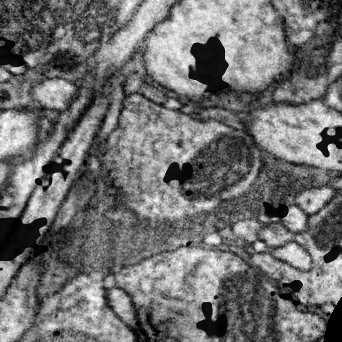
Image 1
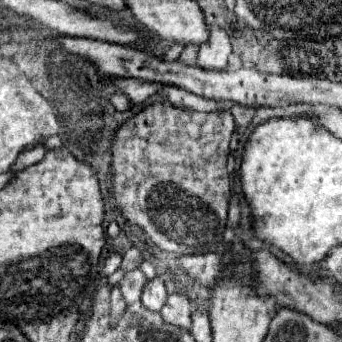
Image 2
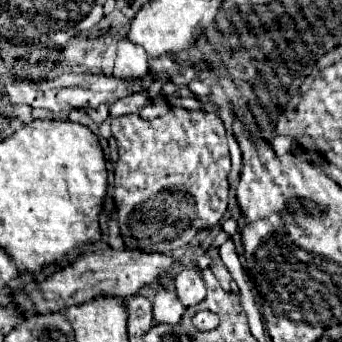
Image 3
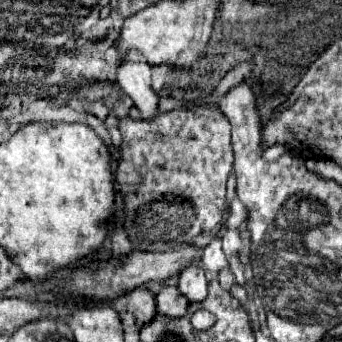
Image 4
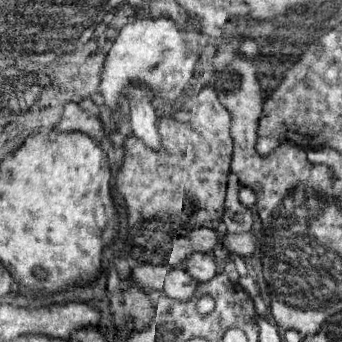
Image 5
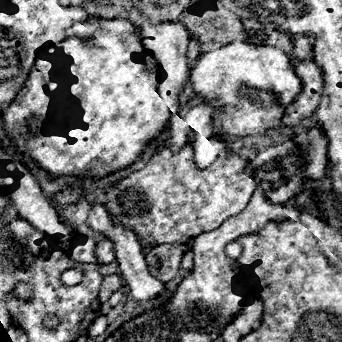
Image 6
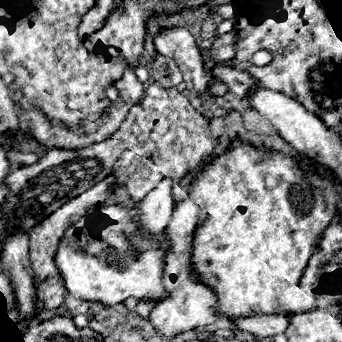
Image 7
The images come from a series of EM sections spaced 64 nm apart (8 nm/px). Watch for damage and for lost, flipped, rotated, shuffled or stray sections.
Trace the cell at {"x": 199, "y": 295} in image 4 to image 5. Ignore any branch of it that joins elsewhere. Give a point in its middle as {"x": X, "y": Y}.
{"x": 201, "y": 266}

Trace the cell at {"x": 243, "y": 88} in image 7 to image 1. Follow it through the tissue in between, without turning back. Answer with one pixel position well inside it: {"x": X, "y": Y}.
{"x": 311, "y": 201}

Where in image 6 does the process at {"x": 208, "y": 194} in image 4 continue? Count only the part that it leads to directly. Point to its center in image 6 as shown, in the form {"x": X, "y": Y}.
{"x": 170, "y": 200}

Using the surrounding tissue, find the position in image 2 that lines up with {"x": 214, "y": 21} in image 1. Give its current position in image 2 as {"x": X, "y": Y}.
{"x": 326, "y": 176}

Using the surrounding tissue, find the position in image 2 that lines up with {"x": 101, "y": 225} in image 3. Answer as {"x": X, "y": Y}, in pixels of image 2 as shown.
{"x": 240, "y": 225}

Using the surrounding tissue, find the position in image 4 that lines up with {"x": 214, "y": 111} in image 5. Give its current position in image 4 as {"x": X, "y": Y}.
{"x": 217, "y": 124}

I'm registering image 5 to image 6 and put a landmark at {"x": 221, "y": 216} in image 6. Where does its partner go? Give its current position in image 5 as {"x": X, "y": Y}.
{"x": 225, "y": 141}

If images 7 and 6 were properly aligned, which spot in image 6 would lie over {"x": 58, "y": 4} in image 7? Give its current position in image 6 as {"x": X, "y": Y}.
{"x": 280, "y": 335}

